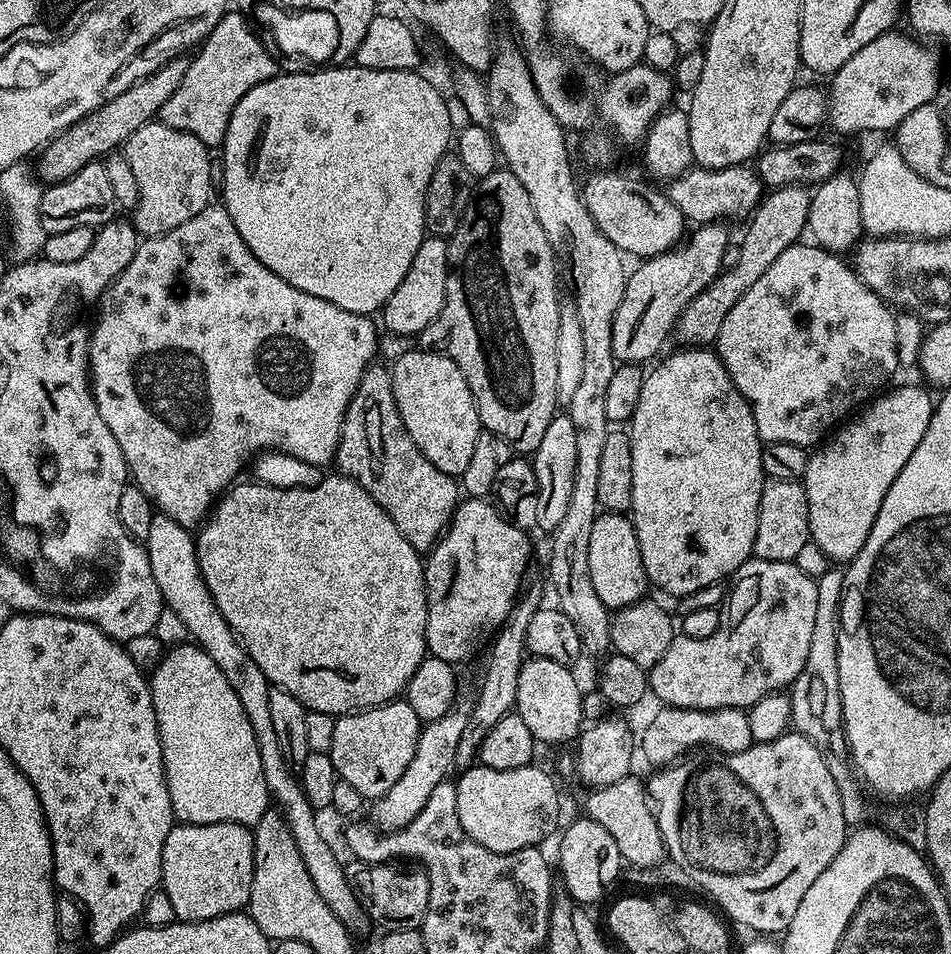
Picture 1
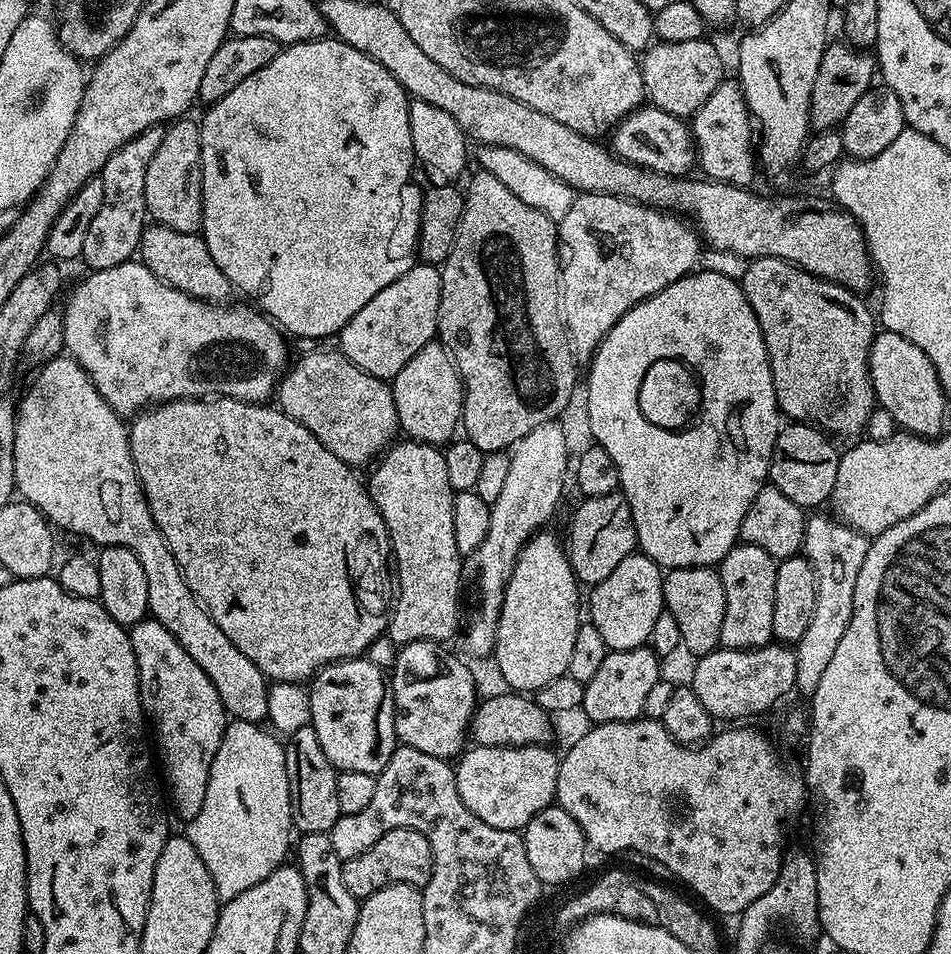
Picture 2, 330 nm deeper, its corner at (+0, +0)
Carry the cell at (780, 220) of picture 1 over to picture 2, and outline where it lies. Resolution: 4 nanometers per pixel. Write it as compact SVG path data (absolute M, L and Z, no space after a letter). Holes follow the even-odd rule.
M847 42L839 43L829 43L825 48L822 62L818 66L818 74L814 77L814 90L810 94L810 118L812 119L811 127L816 130L832 130L843 122L846 114L850 114L854 102L858 102L858 98L862 98L862 94L866 94L869 88L873 87L872 75L875 77L878 72L876 58L871 51L854 48Z

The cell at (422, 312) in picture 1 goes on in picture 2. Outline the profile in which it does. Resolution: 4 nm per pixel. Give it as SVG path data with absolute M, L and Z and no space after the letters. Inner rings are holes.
M416 262L409 266L401 276L394 278L390 286L378 290L350 322L338 333L339 351L345 358L354 362L366 374L385 382L391 382L422 350L422 346L433 343L438 333L438 310L440 309L440 295L442 294L442 278L440 268L434 264Z

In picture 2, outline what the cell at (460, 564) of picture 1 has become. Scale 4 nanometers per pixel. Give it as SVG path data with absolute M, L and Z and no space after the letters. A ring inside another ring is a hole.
M404 438L393 443L379 457L378 463L372 470L372 477L367 477L366 487L372 495L374 506L386 522L390 556L394 561L394 584L395 587L396 584L400 587L400 597L397 600L395 597L390 608L386 634L398 646L419 640L448 642L455 632L457 635L458 625L461 623L460 563L462 557L458 550L458 542L454 542L456 493L452 491L450 478L446 478L446 458L443 451L435 444L419 444L417 440Z

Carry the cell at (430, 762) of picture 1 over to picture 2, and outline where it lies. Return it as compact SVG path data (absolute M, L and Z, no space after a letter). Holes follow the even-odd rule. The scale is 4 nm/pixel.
M556 420L534 426L534 430L530 430L530 434L526 434L526 438L519 440L511 449L508 461L510 470L502 494L498 502L491 504L490 530L486 530L482 546L478 546L470 558L471 563L476 563L476 605L472 608L468 625L467 620L463 625L464 641L459 648L469 661L484 660L487 656L489 659L495 653L502 598L518 554L524 548L524 543L547 525L544 523L555 514L560 504L564 479L570 476L568 436L563 426Z

